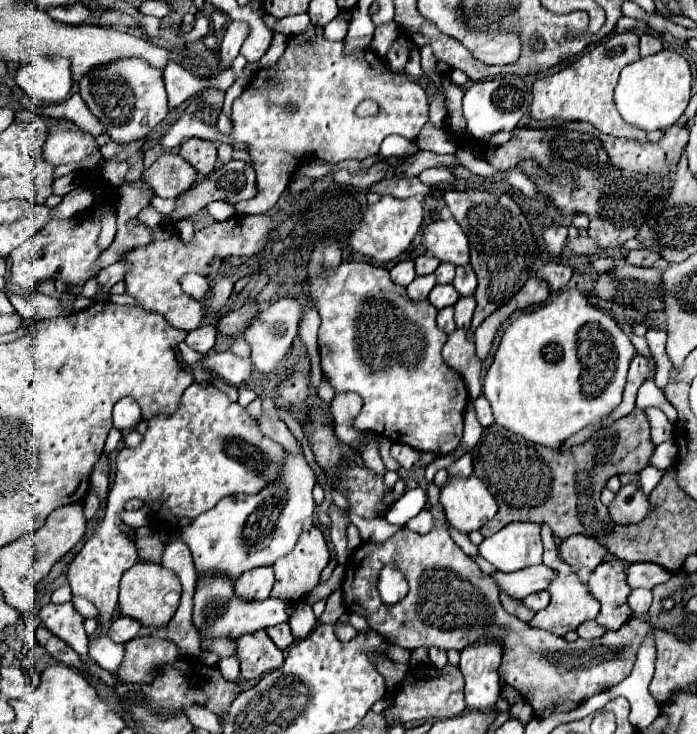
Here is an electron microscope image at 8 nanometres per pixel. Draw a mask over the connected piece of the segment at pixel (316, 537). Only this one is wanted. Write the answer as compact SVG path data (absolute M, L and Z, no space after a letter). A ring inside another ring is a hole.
M311 526L307 530L303 530L303 534L299 534L299 542L295 544L295 548L291 550L291 554L279 558L279 562L275 562L275 586L271 590L271 598L279 598L287 604L297 604L301 602L317 584L321 578L323 568L327 566L331 554L325 542L323 532L317 526Z

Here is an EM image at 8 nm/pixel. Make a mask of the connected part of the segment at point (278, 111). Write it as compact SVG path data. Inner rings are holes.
M311 24L305 32L293 36L287 42L283 58L275 66L257 70L249 88L233 102L231 136L221 134L211 124L201 124L201 120L183 114L159 144L165 150L173 150L189 138L227 142L231 146L235 142L245 144L257 174L259 194L251 200L239 202L235 210L239 214L265 214L275 206L279 194L283 194L287 188L287 174L291 174L303 160L365 160L379 152L379 146L389 134L415 140L427 120L427 94L415 80L405 74L391 72L385 62L369 48L345 54L341 42L327 42L323 38L323 28ZM285 60L297 62L297 68L303 70L305 90L285 90ZM365 98L371 98L379 104L380 111L375 116L362 118L355 114L357 104Z

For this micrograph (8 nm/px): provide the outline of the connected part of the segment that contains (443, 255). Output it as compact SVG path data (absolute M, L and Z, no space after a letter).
M453 218L427 224L421 240L427 252L431 252L441 262L451 262L455 266L469 264L469 240Z

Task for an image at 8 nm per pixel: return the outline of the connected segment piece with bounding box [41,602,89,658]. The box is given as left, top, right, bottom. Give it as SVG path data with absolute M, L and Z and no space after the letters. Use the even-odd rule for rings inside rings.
M73 602L45 604L41 608L41 622L55 636L65 640L79 656L87 656L87 634L83 630L83 616L77 614Z

